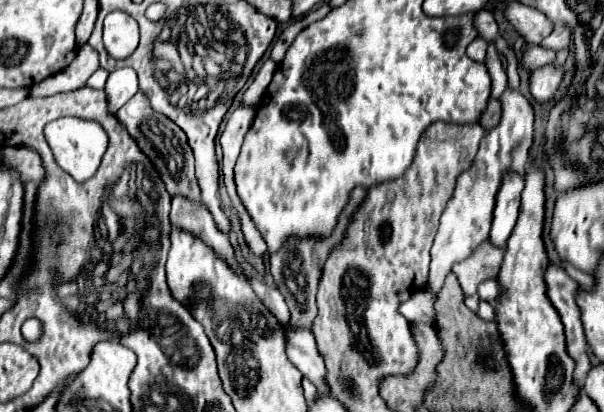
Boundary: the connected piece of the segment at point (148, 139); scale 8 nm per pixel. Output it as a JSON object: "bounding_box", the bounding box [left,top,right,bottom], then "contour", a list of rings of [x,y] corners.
{"bounding_box":[116,92,200,202],"contour":[[[138,92],[136,96],[132,96],[118,112],[116,116],[126,124],[128,132],[132,134],[132,138],[138,142],[140,150],[154,162],[162,182],[166,184],[166,190],[170,192],[170,196],[184,196],[190,198],[192,202],[198,202],[200,198],[200,188],[198,188],[198,180],[194,176],[194,156],[192,150],[188,146],[186,134],[164,114],[158,114],[152,110],[148,98],[144,96],[144,92]]]}

